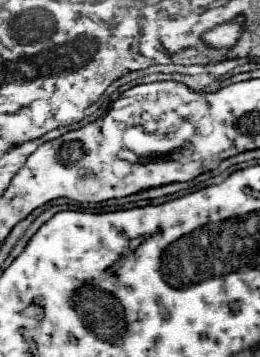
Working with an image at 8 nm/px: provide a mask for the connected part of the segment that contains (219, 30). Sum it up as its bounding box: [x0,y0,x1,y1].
[204,18,244,48]

